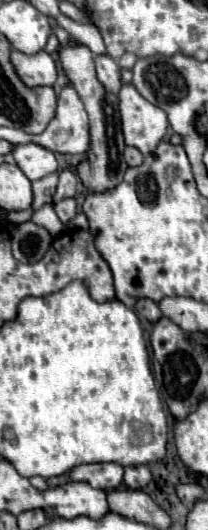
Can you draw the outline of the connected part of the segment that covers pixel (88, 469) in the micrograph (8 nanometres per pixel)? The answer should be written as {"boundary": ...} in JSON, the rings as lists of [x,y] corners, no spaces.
{"boundary":[[[102,462],[102,464],[82,464],[76,466],[74,470],[70,470],[70,480],[82,480],[88,482],[92,488],[100,488],[100,490],[114,490],[122,484],[122,476],[124,476],[124,468],[120,464],[110,464],[110,462]]]}

